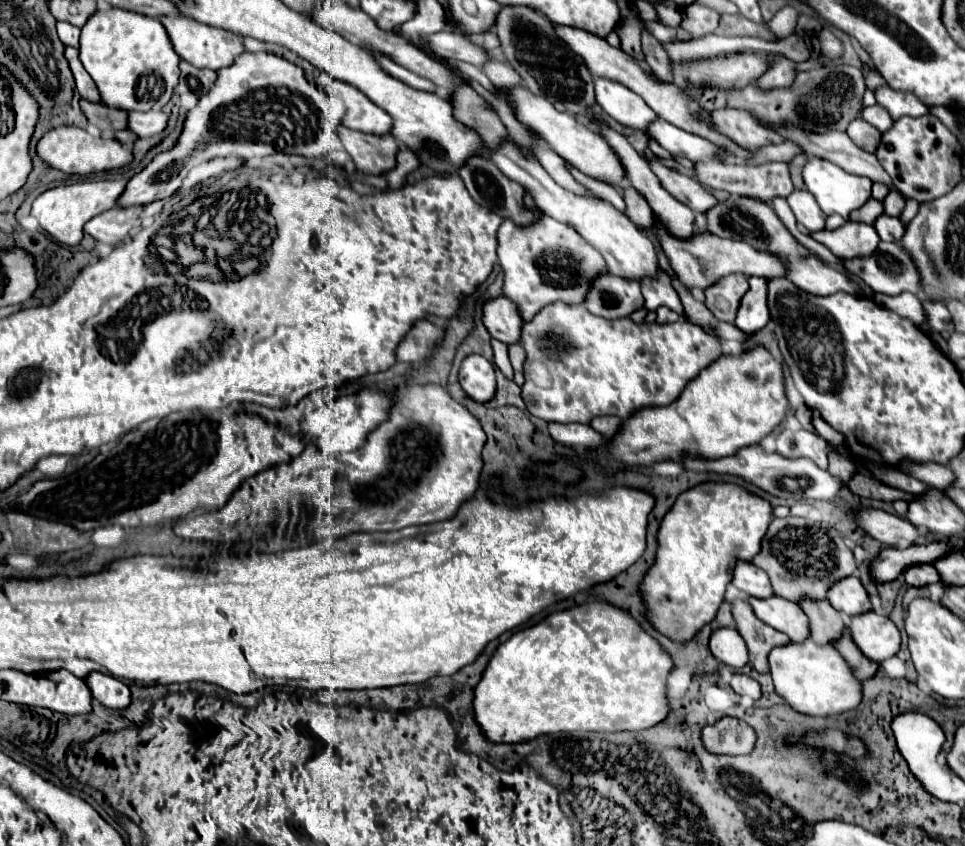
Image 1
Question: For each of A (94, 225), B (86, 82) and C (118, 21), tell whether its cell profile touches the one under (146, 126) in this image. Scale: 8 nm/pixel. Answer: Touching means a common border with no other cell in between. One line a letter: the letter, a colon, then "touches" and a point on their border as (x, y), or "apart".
A: apart
B: apart
C: touches (145, 111)

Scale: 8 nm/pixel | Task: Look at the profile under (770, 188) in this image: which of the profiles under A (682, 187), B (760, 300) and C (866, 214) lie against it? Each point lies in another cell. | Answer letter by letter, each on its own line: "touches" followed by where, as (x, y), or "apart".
A: touches (702, 184)
B: apart
C: apart

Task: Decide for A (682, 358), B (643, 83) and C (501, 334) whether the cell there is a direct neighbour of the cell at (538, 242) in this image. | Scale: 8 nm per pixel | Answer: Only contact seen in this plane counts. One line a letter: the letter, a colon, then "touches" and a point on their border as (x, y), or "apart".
A: touches (551, 303)
B: apart
C: touches (515, 304)

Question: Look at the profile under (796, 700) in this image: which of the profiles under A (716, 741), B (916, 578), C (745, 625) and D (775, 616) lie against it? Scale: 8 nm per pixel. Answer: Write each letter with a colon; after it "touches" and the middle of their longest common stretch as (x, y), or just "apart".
A: apart
B: apart
C: touches (782, 645)
D: touches (800, 641)

